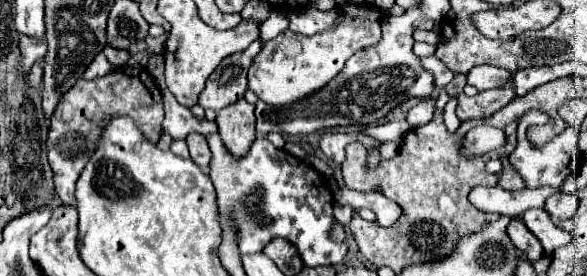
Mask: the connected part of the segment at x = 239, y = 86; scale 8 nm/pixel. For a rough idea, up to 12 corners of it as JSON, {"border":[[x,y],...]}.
{"border":[[261,52],[223,58],[199,94],[203,108],[221,110],[243,98],[247,70]]}

